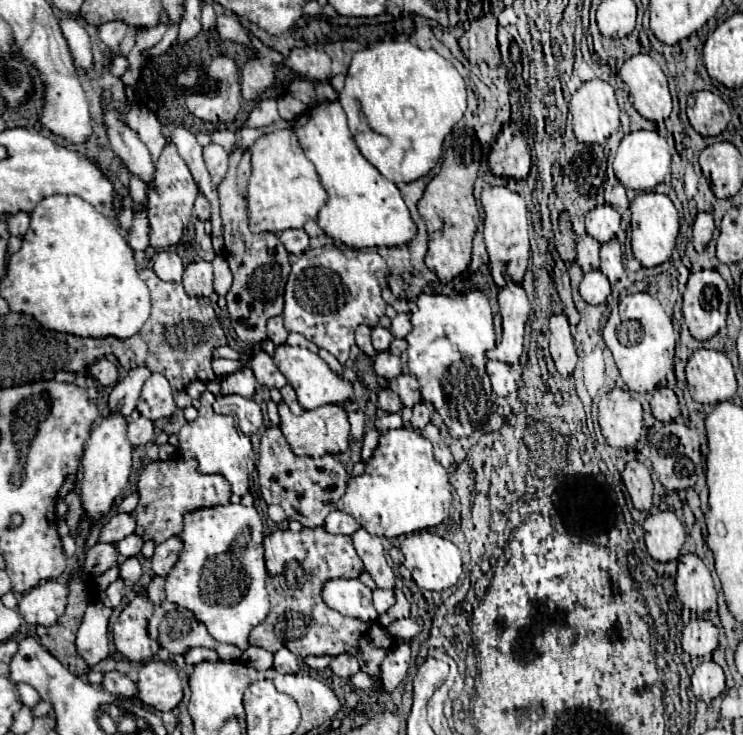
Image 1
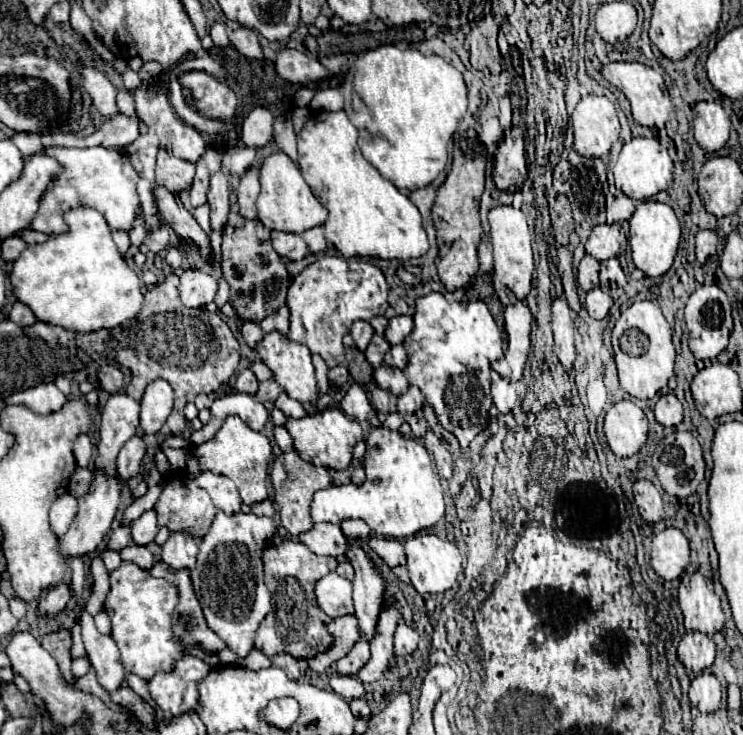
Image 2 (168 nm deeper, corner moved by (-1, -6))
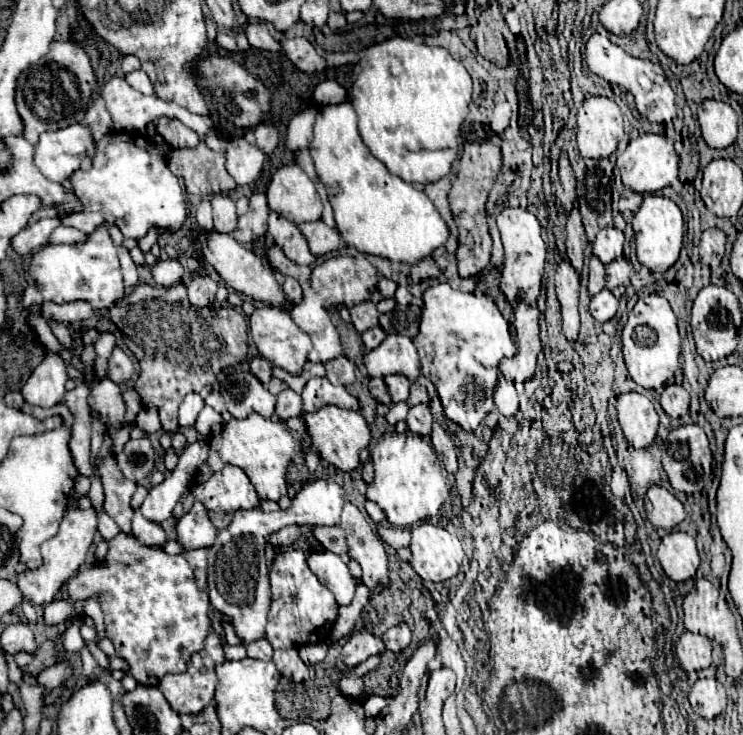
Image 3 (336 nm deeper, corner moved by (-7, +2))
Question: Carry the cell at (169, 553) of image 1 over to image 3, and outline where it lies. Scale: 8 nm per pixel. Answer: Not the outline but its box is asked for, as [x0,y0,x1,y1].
[177,503,217,549]

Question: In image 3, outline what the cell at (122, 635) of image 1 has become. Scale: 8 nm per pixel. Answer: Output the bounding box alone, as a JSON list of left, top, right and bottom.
[67,533,211,685]

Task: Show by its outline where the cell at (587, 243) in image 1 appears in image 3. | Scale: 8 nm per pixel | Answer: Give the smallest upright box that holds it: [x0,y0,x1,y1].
[589,255,605,295]

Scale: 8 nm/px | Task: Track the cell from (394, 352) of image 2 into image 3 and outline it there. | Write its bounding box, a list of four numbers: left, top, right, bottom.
[365,335,419,381]

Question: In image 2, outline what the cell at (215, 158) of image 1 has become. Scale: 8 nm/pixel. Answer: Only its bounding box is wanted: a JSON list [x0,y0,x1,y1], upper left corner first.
[207,171,229,231]

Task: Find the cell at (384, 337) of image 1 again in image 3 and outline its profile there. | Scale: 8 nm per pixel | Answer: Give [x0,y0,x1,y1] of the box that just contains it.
[361,327,387,351]

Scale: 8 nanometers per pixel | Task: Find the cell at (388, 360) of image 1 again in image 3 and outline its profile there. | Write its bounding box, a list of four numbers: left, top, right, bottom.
[385,375,411,403]

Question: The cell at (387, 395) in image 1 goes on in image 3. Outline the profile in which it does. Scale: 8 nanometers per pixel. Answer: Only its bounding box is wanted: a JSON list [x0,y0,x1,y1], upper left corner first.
[369,379,393,405]

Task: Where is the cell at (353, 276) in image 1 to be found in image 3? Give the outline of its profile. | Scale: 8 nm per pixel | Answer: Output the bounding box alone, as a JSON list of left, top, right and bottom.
[291,255,379,363]

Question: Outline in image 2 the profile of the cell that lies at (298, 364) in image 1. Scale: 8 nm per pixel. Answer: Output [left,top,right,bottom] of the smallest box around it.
[255,331,319,403]

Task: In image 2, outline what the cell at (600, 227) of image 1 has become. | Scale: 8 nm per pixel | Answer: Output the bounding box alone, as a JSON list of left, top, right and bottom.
[585,223,619,261]

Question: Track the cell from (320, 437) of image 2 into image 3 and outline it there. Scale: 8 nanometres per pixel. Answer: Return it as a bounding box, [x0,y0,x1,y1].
[303,405,371,471]

